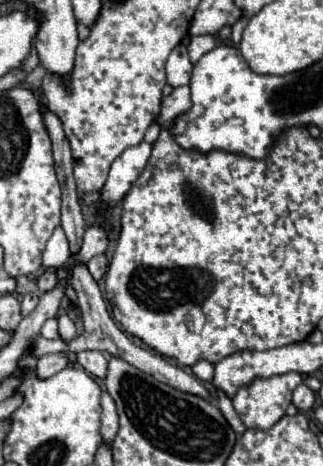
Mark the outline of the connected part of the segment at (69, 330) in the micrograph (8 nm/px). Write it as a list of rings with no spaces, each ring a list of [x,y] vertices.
[[[67,313],[59,315],[59,335],[65,341],[69,341],[69,339],[75,337],[75,323],[73,323],[73,319]]]

